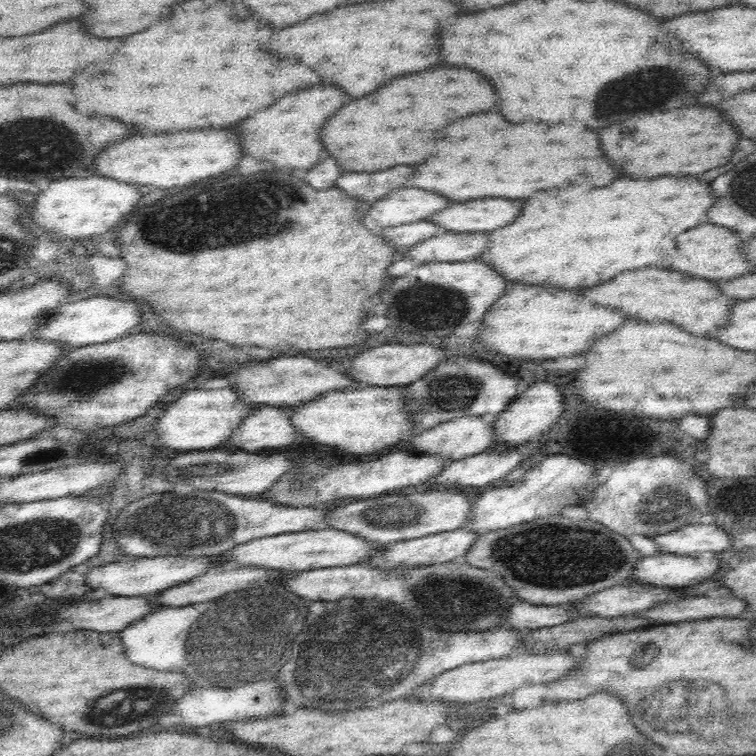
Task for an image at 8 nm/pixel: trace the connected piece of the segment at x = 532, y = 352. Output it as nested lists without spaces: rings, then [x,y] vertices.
[[[511,282],[507,284],[505,294],[497,299],[490,310],[484,314],[481,322],[484,330],[477,339],[482,340],[487,348],[496,350],[504,356],[510,356],[510,358],[532,358],[532,360],[564,358],[564,356],[576,356],[576,354],[586,352],[586,348],[590,348],[590,344],[600,340],[602,336],[618,330],[628,320],[628,315],[622,311],[592,306],[592,302],[586,300],[578,289],[555,288],[548,284]]]

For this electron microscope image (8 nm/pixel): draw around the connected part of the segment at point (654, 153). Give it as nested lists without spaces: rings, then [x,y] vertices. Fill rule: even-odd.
[[[690,106],[682,110],[670,110],[662,114],[650,114],[634,120],[632,128],[610,126],[600,132],[600,142],[604,154],[614,166],[624,170],[628,178],[658,178],[658,176],[694,176],[726,164],[740,140],[734,134],[732,123],[722,112],[712,108],[712,112],[700,114],[700,106]],[[690,134],[696,140],[690,140]]]

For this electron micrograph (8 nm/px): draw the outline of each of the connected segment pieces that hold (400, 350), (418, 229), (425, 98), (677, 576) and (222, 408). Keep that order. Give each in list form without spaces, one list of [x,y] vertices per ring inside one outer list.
[[[384,344],[366,350],[364,354],[356,354],[351,367],[344,372],[348,373],[354,382],[361,386],[387,386],[404,387],[412,384],[420,378],[424,378],[428,372],[432,372],[444,360],[452,359],[451,354],[447,354],[444,348],[438,346],[428,346],[428,344],[416,344],[416,346],[406,346],[406,344]]]
[[[418,221],[384,228],[380,233],[382,233],[382,239],[390,241],[394,247],[408,248],[414,244],[420,244],[422,240],[428,240],[432,236],[446,234],[447,230],[430,221]]]
[[[434,68],[422,74],[396,78],[388,86],[346,104],[324,126],[322,144],[326,146],[324,149],[328,150],[328,154],[340,162],[344,172],[348,170],[348,173],[378,172],[398,164],[422,164],[422,160],[428,160],[430,156],[434,156],[434,152],[438,152],[436,142],[444,140],[446,128],[450,124],[464,116],[494,110],[494,102],[496,94],[490,90],[490,82],[486,80],[486,76],[466,68]]]
[[[661,554],[643,556],[632,568],[630,583],[654,585],[654,587],[685,587],[698,584],[720,572],[720,562],[724,558],[712,556],[688,556]]]
[[[230,385],[212,390],[190,389],[165,408],[164,415],[157,419],[151,434],[156,434],[160,445],[174,450],[210,450],[227,444],[234,430],[254,410]]]

